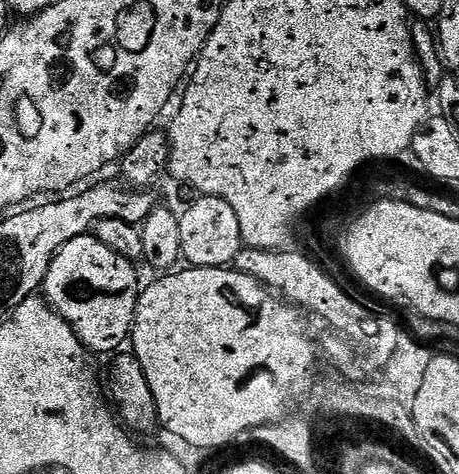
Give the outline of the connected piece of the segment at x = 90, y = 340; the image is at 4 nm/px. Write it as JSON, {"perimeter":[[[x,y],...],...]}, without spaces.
{"perimeter":[[[84,235],[65,243],[51,261],[41,286],[42,296],[73,327],[77,339],[88,353],[114,354],[128,344],[135,322],[141,284],[136,266],[117,251],[109,251],[93,235]]]}

